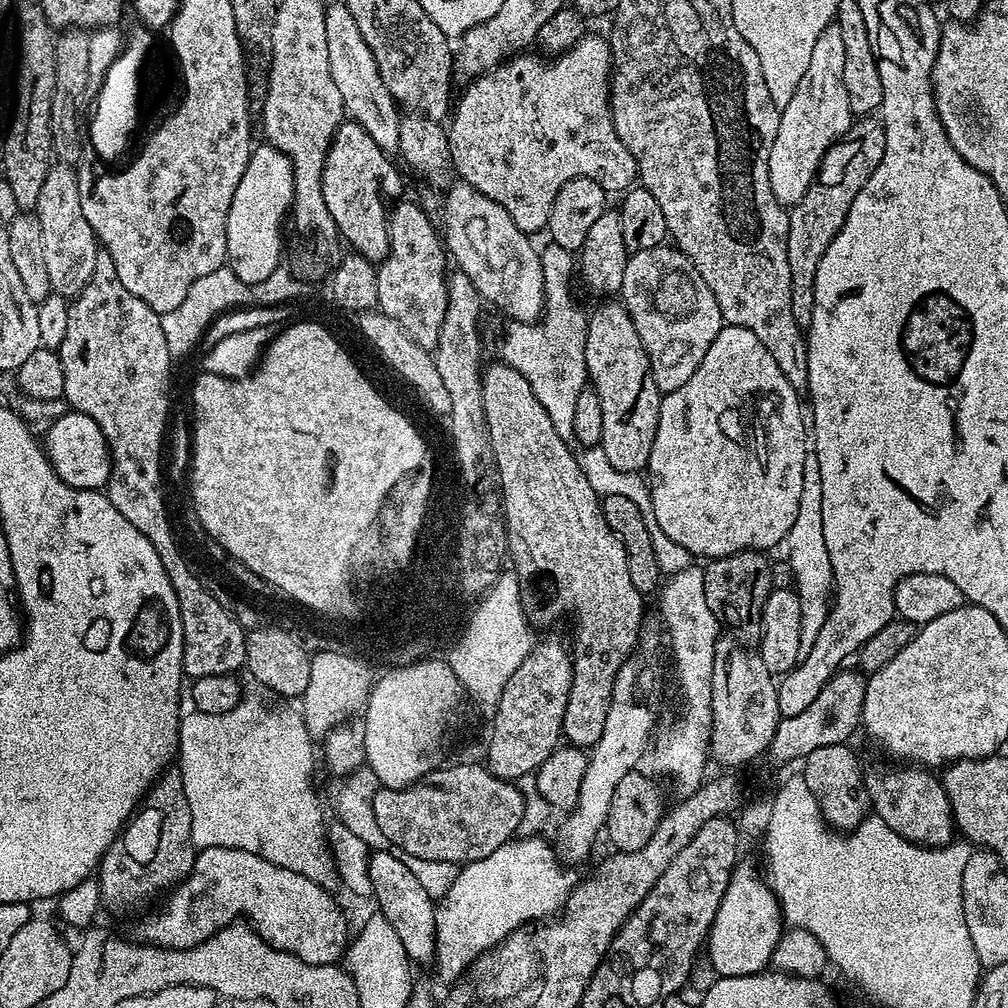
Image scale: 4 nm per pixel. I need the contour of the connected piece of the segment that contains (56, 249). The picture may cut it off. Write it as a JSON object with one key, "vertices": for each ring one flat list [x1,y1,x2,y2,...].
{"vertices":[[53,163,46,174,46,182,42,182,42,190,38,194,38,202,34,209,34,214,38,218,38,226,42,226,42,243,50,286,55,295,65,298,74,298,84,289,86,282,90,282,94,274,94,262,98,251,98,241,94,230,90,230,90,223,86,222,86,217,82,214,81,187,81,181,73,165]]}

